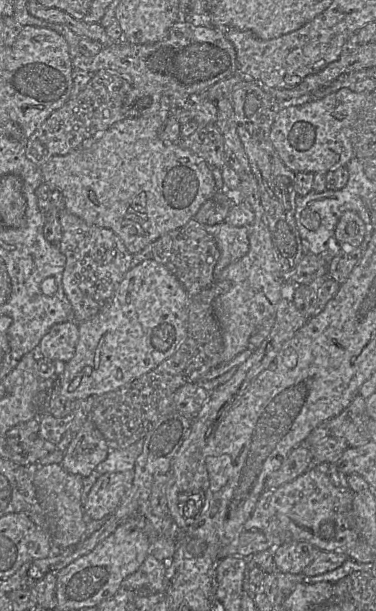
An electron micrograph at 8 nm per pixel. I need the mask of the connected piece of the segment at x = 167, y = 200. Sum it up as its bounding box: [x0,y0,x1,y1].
[40,110,215,255]

